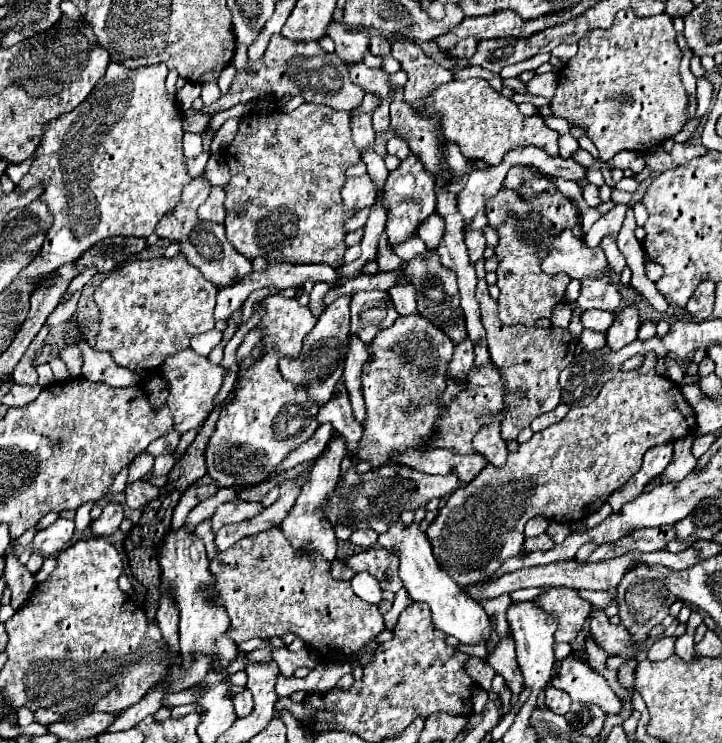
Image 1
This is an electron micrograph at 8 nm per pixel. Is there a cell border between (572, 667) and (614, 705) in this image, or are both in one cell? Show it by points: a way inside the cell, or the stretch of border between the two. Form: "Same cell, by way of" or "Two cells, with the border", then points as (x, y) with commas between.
Same cell, by way of (597, 689)

